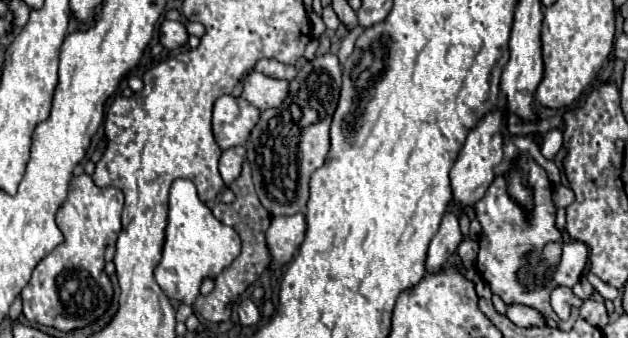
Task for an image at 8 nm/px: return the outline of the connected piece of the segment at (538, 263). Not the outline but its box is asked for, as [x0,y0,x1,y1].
[474,154,589,322]

